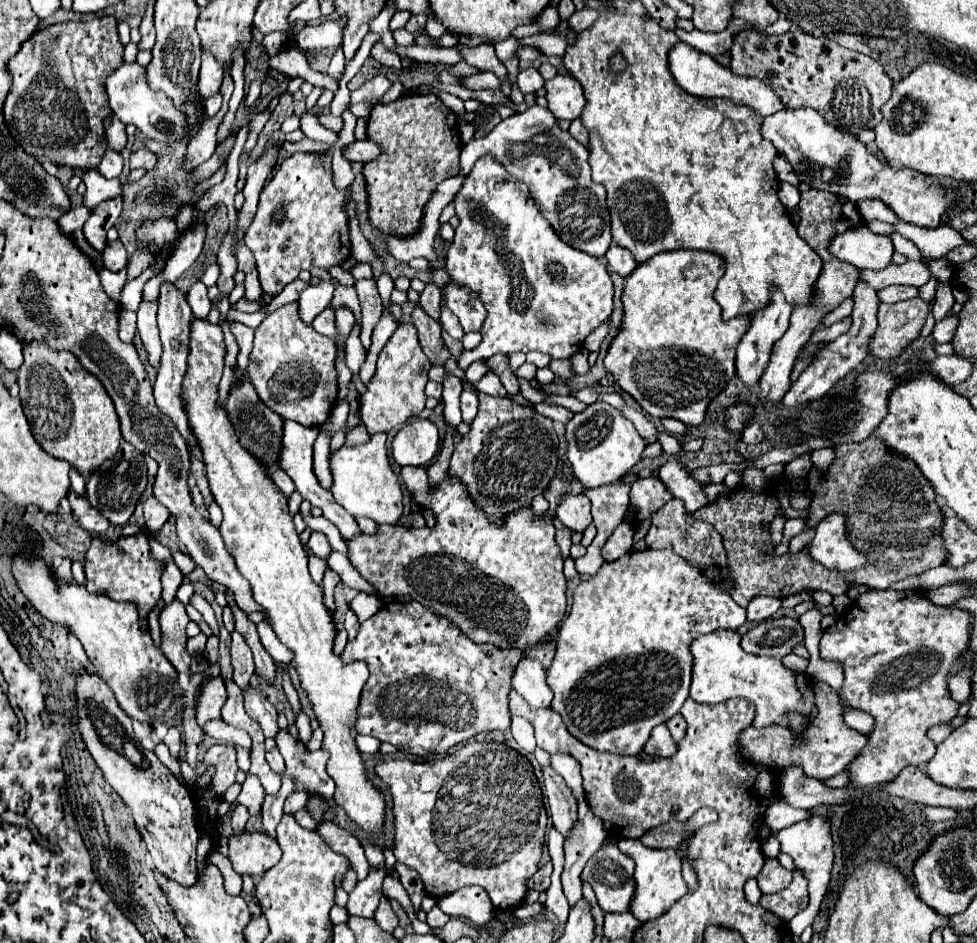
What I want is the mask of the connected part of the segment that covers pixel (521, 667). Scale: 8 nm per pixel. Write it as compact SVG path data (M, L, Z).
M520 660L512 686L532 708L550 708L552 690L546 684L546 672L538 660Z

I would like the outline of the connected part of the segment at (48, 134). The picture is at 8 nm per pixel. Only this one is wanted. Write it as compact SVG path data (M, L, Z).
M100 16L92 22L60 22L50 28L40 28L26 40L20 52L10 60L8 68L14 76L12 88L4 102L4 120L14 140L38 162L56 162L70 168L96 168L104 158L104 118L112 114L104 80L122 64L124 46L118 42L116 18Z

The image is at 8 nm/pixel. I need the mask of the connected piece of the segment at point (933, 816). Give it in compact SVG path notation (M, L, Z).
M927 806L924 811L928 820L933 822L955 820L958 816L956 810L943 807Z

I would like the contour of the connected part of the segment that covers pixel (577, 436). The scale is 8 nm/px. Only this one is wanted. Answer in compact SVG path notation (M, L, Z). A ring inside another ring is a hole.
M594 402L584 412L574 414L574 418L566 424L566 440L572 474L586 488L598 488L620 480L632 470L632 466L638 464L646 448L646 442L636 432L632 422L606 402Z

